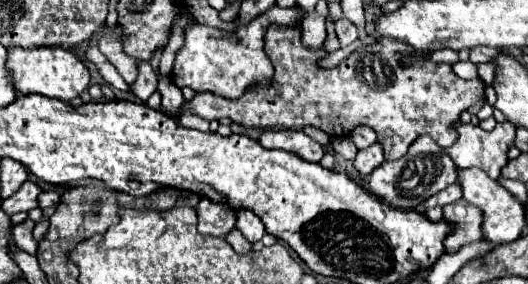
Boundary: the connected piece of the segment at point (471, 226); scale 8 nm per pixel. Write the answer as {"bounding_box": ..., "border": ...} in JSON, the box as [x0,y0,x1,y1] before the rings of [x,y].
{"bounding_box":[444,199,482,253],"border":[[[464,199],[444,205],[444,219],[456,227],[456,231],[444,241],[448,253],[456,253],[462,245],[482,239],[482,211],[470,203],[464,203]]]}

